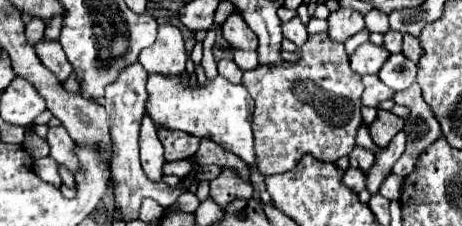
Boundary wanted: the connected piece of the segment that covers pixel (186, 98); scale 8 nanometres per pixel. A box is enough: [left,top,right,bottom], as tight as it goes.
[147,73,255,166]

